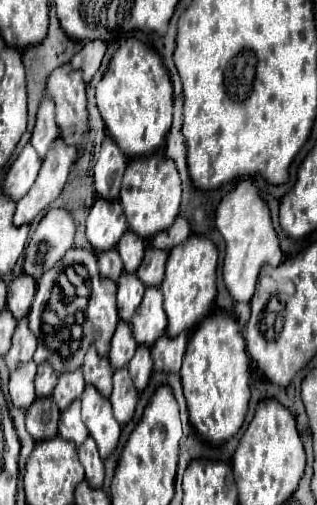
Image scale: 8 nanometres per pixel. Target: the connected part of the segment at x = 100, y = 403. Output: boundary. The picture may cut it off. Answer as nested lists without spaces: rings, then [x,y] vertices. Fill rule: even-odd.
[[[87,385],[83,395],[83,423],[89,429],[89,435],[95,439],[99,453],[107,459],[119,443],[121,425],[115,421],[111,411],[111,401],[103,397],[93,385]]]

